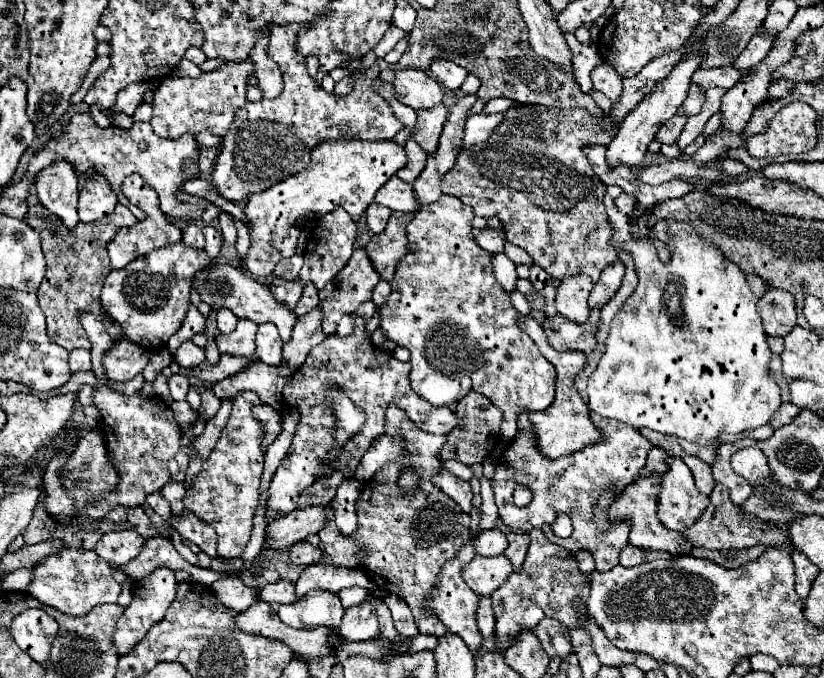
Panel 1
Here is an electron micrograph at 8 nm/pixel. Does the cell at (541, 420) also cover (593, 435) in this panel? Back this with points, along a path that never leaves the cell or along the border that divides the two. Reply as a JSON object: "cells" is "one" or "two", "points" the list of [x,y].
{"cells":"one","points":[[567,421]]}

